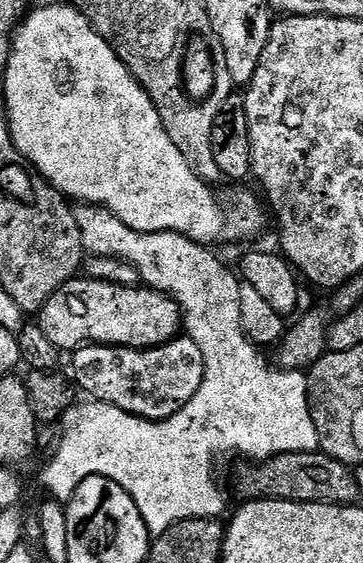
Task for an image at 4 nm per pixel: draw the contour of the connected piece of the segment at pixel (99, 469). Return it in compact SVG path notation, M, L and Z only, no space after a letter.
M91 204L77 206L74 209L75 220L78 221L79 232L82 234L83 247L87 254L98 257L122 257L128 262L136 266L136 271L141 275L143 282L147 286L167 293L172 299L176 300L182 312L182 323L186 328L187 338L192 339L198 349L202 349L202 357L204 358L204 380L198 389L198 393L194 393L194 397L190 397L190 401L178 413L174 413L168 419L143 419L137 415L126 413L122 409L118 409L109 403L99 401L84 401L81 405L73 405L62 416L62 424L64 423L64 440L60 443L60 448L56 451L56 456L45 465L39 472L38 479L48 479L48 486L43 489L45 492L52 487L52 483L60 483L60 479L64 479L64 483L68 483L68 487L72 487L72 483L76 483L76 479L86 481L86 477L91 475L101 475L110 481L114 481L118 485L122 485L122 489L126 489L126 493L130 493L130 497L134 501L134 505L138 505L138 513L142 517L142 521L147 525L149 532L153 536L160 536L164 531L170 529L175 523L184 522L190 518L208 518L215 519L223 516L224 511L224 491L220 488L220 483L216 480L216 459L220 459L223 455L245 455L243 458L248 461L263 461L273 459L276 455L285 455L286 453L302 453L303 451L320 451L320 442L318 441L318 429L314 429L314 421L310 413L310 405L308 404L308 377L303 370L285 371L277 369L275 366L268 367L266 360L260 356L261 348L253 343L251 339L245 335L242 329L241 319L241 289L243 284L235 270L230 271L221 261L211 252L211 248L205 247L201 243L194 242L186 235L174 233L173 231L159 231L158 233L142 234L141 231L130 229L120 218L114 217L112 213L104 208L93 207Z

